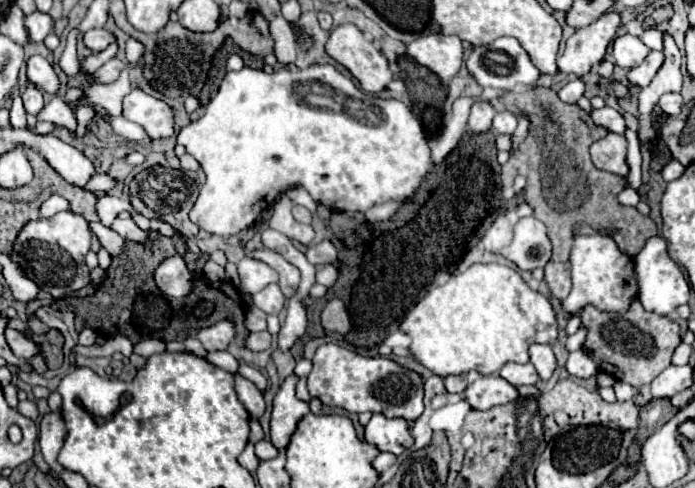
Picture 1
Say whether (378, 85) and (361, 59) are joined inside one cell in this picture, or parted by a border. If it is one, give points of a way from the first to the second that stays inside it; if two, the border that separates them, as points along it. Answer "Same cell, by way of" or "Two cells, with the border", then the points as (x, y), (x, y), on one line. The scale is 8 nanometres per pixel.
Same cell, by way of (364, 74)

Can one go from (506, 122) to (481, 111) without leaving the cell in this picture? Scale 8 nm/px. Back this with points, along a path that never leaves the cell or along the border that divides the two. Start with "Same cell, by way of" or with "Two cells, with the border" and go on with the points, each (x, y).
Two cells, with the border (490, 132), (491, 125), (493, 119), (495, 118), (497, 109)

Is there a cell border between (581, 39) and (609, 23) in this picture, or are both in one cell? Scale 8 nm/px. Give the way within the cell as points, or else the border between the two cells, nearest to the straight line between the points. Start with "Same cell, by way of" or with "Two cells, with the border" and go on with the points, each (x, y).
Same cell, by way of (595, 28)

